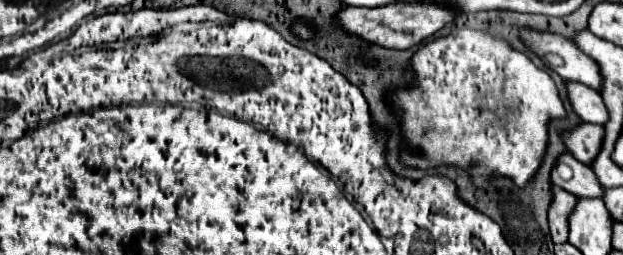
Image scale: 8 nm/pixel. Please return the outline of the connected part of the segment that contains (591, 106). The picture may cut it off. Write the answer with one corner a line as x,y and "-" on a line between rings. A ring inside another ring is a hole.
569,81
567,83
567,89
569,89
569,97
571,97
571,105
575,109
575,113
587,121
587,123
597,123
597,125
605,125
607,123
607,107
603,105
603,99
597,91
585,87
585,85
579,85
579,83
573,83

